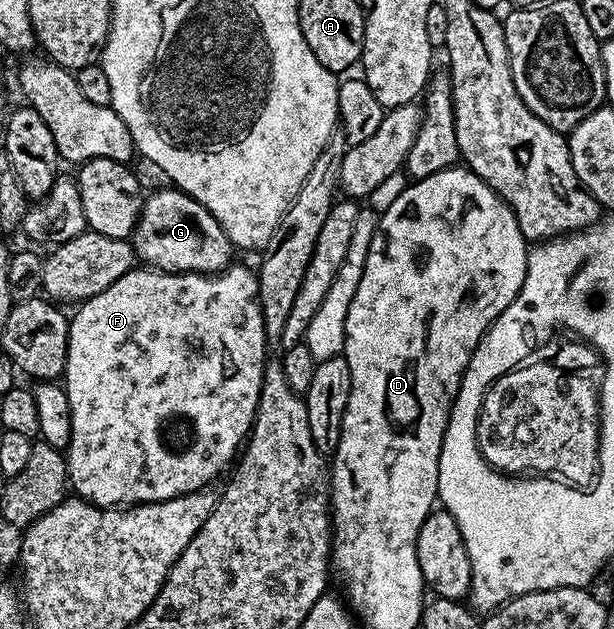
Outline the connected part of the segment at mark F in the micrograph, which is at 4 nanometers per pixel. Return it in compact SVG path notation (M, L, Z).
M146 266L138 267L124 276L116 275L113 286L82 301L76 307L79 309L76 310L75 317L72 315L69 320L71 329L67 335L67 365L61 377L67 389L71 411L71 440L65 449L67 478L70 491L78 499L90 500L101 508L155 504L159 500L188 496L190 492L206 489L210 485L207 483L217 479L219 472L226 473L229 465L236 459L241 445L248 439L255 422L255 407L259 405L259 391L263 385L263 366L269 356L259 305L259 282L252 269L250 272L247 268L232 266L218 274L200 274L156 272Z

